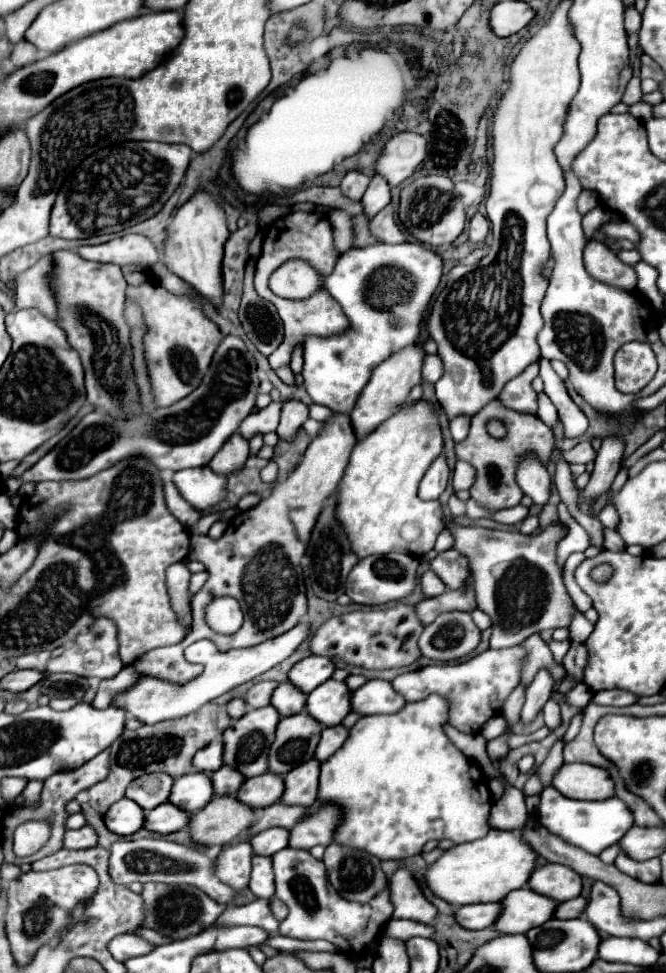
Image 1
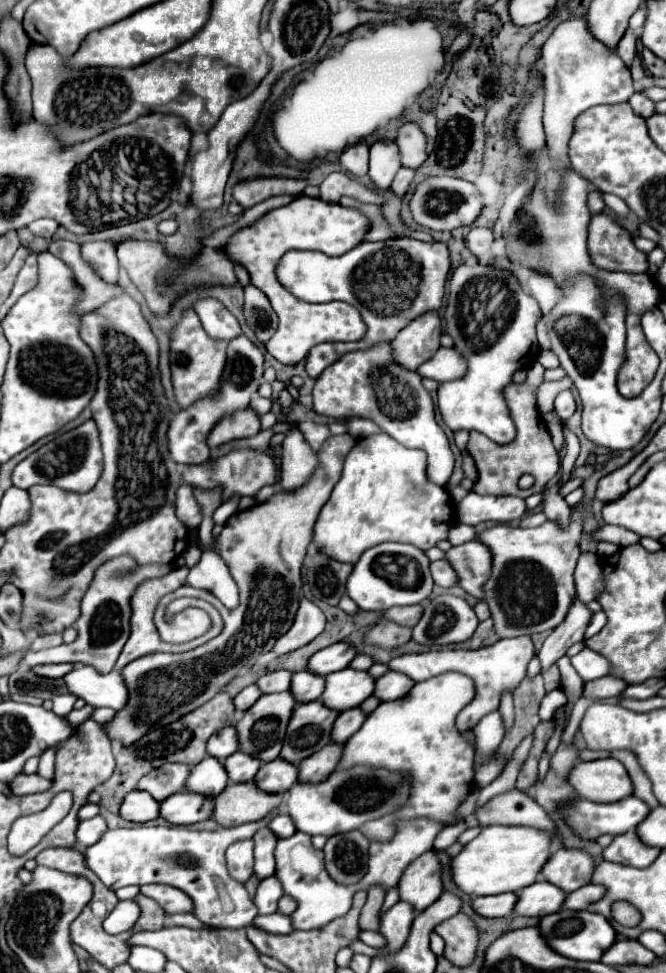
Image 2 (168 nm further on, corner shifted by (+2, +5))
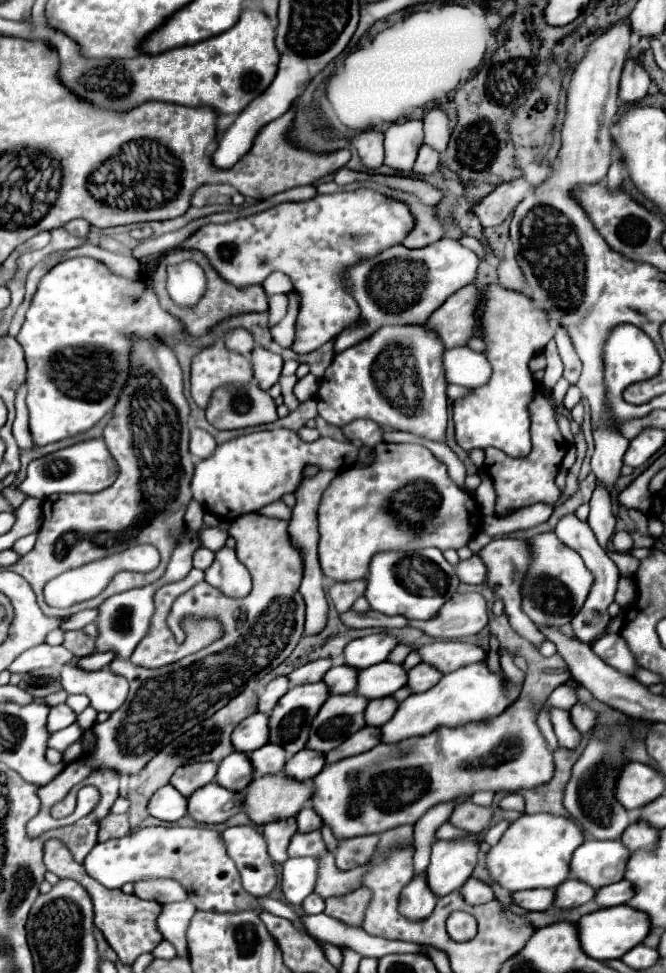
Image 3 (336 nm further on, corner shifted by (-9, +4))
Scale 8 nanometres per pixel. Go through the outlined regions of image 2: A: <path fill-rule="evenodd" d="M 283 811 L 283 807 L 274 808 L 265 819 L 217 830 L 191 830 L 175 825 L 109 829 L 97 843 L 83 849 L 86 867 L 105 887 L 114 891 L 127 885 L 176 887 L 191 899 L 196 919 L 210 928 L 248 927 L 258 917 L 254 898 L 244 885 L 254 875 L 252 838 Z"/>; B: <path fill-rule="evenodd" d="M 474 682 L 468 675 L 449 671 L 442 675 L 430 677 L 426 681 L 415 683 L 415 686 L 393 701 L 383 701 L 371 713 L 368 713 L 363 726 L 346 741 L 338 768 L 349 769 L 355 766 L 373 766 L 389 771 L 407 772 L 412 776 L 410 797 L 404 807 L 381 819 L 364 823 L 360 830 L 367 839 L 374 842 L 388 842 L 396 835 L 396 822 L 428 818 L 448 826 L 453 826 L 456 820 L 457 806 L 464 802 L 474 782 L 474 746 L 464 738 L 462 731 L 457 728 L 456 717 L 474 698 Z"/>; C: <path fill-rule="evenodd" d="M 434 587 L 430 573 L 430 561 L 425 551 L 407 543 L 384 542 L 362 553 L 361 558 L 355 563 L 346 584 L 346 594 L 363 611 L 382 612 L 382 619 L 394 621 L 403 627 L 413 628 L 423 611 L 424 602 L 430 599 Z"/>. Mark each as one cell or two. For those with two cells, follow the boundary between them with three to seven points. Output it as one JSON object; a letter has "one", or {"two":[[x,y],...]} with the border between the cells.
{"A":{"two":[[251,838],[238,839],[224,853],[224,867],[228,874],[243,884]]},"B":"one","C":{"two":[[421,604],[390,606],[382,612]]}}

